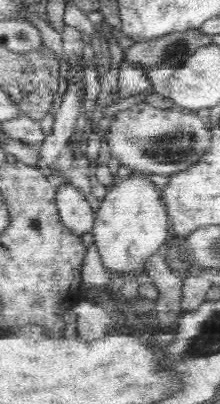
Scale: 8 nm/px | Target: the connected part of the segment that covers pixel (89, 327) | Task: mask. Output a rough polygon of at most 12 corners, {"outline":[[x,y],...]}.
{"outline":[[84,298],[72,309],[82,340],[92,342],[111,332],[112,318]]}

